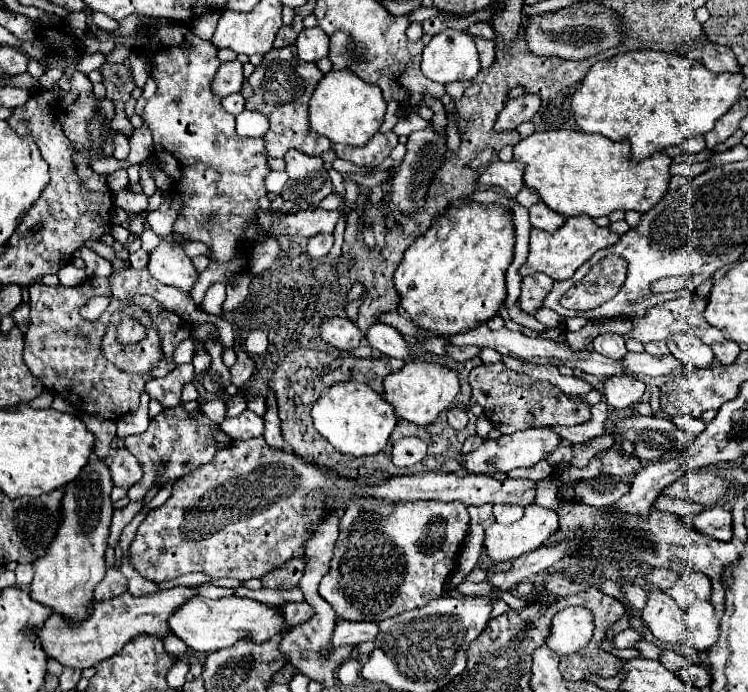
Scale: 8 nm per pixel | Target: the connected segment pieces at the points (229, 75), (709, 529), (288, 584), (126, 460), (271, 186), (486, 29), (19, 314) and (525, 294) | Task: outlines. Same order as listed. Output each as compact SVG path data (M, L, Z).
M226 61L220 65L216 77L214 77L214 85L212 85L212 91L220 97L226 97L230 93L236 93L240 91L242 87L242 81L244 81L244 75L242 75L242 63L240 61Z
M714 507L714 509L704 509L702 513L698 513L694 517L694 527L698 533L714 537L718 541L730 541L732 539L732 513L722 509L722 507Z
M302 557L290 559L284 565L280 565L278 569L270 571L266 577L262 577L262 587L270 587L270 589L298 587L302 571L304 571L304 559Z
M118 449L112 455L110 471L114 485L122 489L130 489L130 485L136 485L142 479L142 467L138 465L138 459L132 457L126 449Z
M272 171L272 173L268 173L266 189L270 193L282 193L284 185L286 185L286 171Z
M476 21L474 25L468 27L468 33L470 35L480 35L484 39L494 39L494 31L492 31L492 25L488 21Z
M20 303L14 311L12 311L12 319L16 321L16 327L22 331L22 333L26 333L26 327L28 327L28 305L26 303Z
M542 273L524 277L522 279L522 293L520 293L520 307L526 313L534 315L542 307L542 299L550 291L552 283L554 281L548 275L542 275Z

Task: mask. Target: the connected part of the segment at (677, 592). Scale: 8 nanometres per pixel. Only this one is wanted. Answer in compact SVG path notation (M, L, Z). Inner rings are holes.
M682 573L680 579L666 589L668 595L672 595L672 599L684 609L694 601L700 599L710 599L710 579L702 573Z

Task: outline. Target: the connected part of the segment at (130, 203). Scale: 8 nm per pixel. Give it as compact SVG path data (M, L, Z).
M122 191L122 209L126 213L142 213L148 209L148 197L144 193L130 193Z

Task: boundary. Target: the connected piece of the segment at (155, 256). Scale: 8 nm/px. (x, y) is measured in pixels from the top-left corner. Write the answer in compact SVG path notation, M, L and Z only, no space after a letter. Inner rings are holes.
M172 235L162 237L164 243L158 245L150 253L148 271L160 283L176 287L184 293L190 293L194 283L198 281L198 271L192 265L190 257L186 257L180 247L172 245L172 241L176 241L176 239L182 239L182 237L172 237Z

